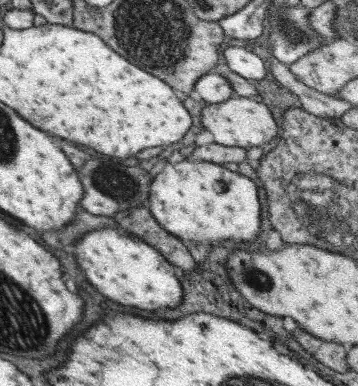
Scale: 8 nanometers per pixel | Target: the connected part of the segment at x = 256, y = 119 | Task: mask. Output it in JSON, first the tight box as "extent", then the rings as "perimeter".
{"extent":[201,95,281,147],"perimeter":[[[235,95],[222,103],[208,104],[202,110],[201,121],[205,130],[214,135],[214,141],[226,147],[263,147],[266,143],[276,140],[281,130],[264,103]]]}

